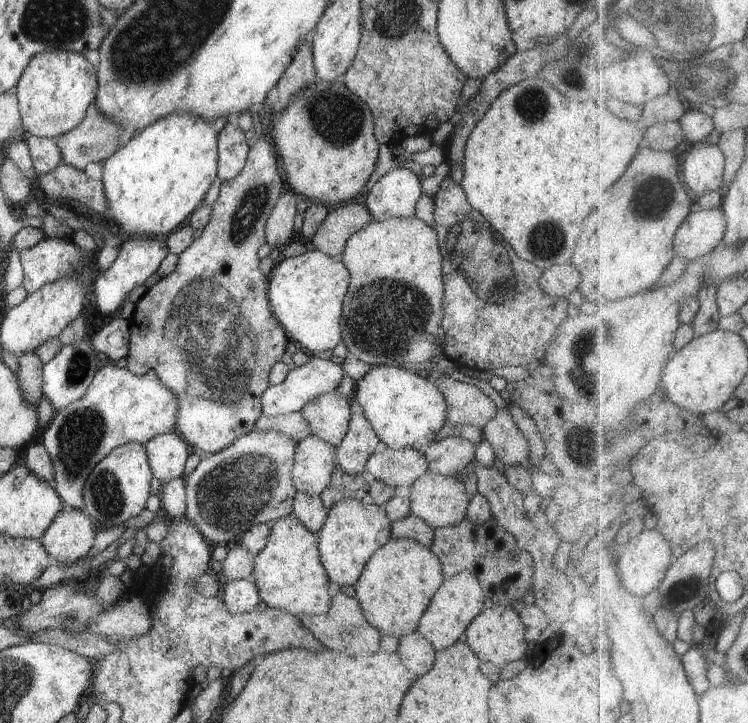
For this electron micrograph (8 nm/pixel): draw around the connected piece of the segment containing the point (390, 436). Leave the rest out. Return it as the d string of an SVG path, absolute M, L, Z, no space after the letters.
M374 366L354 382L351 400L361 406L378 438L394 450L406 447L421 450L435 440L447 421L447 404L436 384L405 368Z

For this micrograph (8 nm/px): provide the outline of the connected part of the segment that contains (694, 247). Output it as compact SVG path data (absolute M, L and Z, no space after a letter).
M699 207L677 232L675 249L678 257L691 262L713 253L724 244L728 227L729 218L723 208L708 210Z

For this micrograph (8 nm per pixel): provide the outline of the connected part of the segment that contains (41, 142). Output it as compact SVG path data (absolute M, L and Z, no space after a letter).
M29 135L25 136L24 141L28 145L29 153L38 175L53 171L63 162L56 139Z

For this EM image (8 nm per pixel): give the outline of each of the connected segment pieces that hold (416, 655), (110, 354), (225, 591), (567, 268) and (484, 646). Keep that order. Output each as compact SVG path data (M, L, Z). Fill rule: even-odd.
M417 630L399 638L397 653L402 664L416 676L422 676L435 663L435 648Z
M114 318L90 336L90 344L97 353L106 354L109 361L116 363L121 358L126 358L128 354L130 327L126 319Z
M252 579L228 581L226 586L220 588L218 598L222 599L232 614L251 613L261 601L257 586Z
M568 262L544 269L539 276L539 287L547 295L575 301L580 281L581 274L571 262Z
M495 604L472 620L465 630L463 641L481 661L488 661L502 668L514 660L527 658L527 642L524 639L524 632L526 632L524 623L512 607Z

